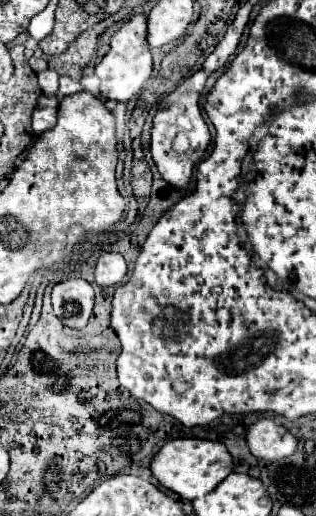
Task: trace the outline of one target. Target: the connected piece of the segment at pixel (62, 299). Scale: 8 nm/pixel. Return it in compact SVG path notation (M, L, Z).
M69 278L53 286L51 302L57 318L69 328L83 328L93 314L93 286L81 278Z

